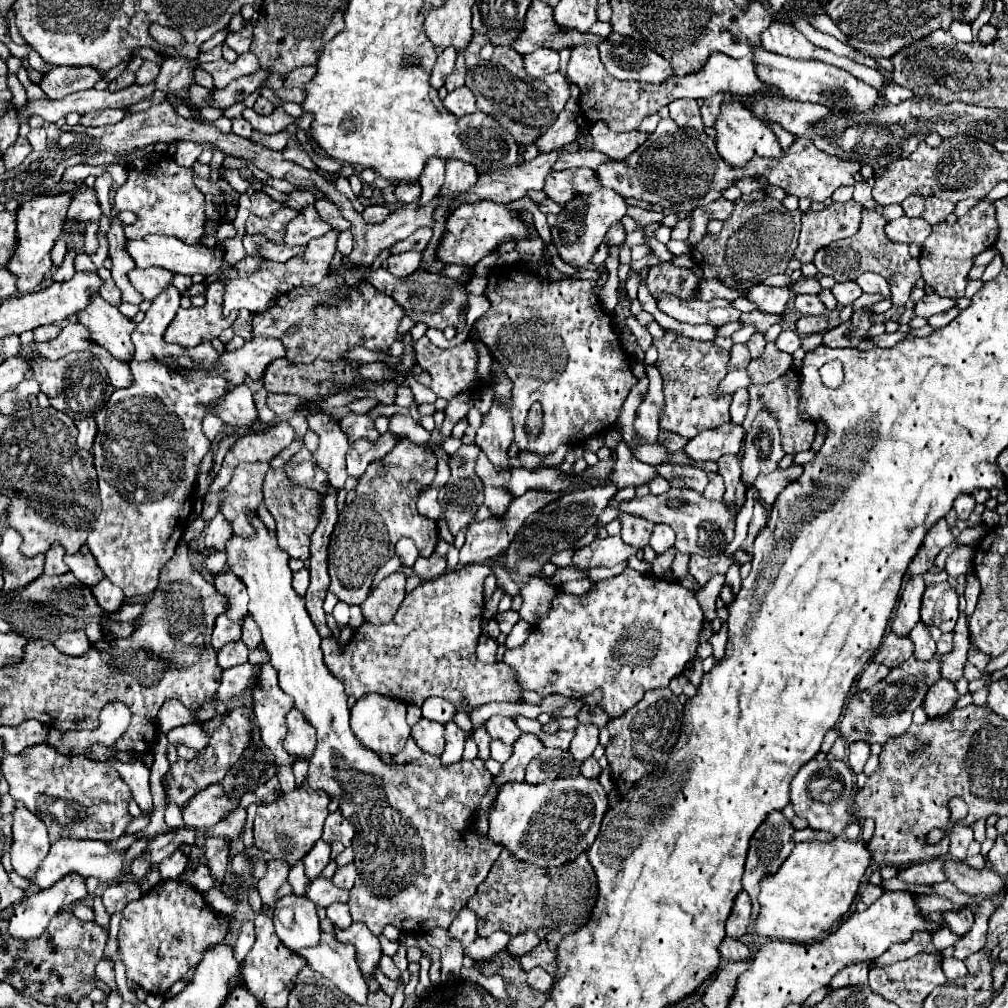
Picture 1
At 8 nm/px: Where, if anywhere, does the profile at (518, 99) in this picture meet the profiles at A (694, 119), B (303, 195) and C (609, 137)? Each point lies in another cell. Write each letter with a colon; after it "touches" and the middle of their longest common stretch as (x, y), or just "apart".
A: apart
B: apart
C: apart

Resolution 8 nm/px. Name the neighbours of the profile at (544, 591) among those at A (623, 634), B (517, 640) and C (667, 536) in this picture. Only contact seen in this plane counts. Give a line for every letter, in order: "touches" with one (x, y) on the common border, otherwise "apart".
A: touches (549, 610)
B: touches (527, 622)
C: apart

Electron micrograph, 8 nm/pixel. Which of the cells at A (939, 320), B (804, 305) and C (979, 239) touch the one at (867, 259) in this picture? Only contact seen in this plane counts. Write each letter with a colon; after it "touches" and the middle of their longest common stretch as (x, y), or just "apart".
A: apart
B: apart
C: touches (919, 267)

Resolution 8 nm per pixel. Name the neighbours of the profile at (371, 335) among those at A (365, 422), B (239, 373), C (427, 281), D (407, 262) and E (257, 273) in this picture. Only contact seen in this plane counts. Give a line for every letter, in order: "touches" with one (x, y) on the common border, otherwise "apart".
A: apart
B: touches (273, 338)
C: touches (386, 294)
D: apart
E: touches (287, 297)

